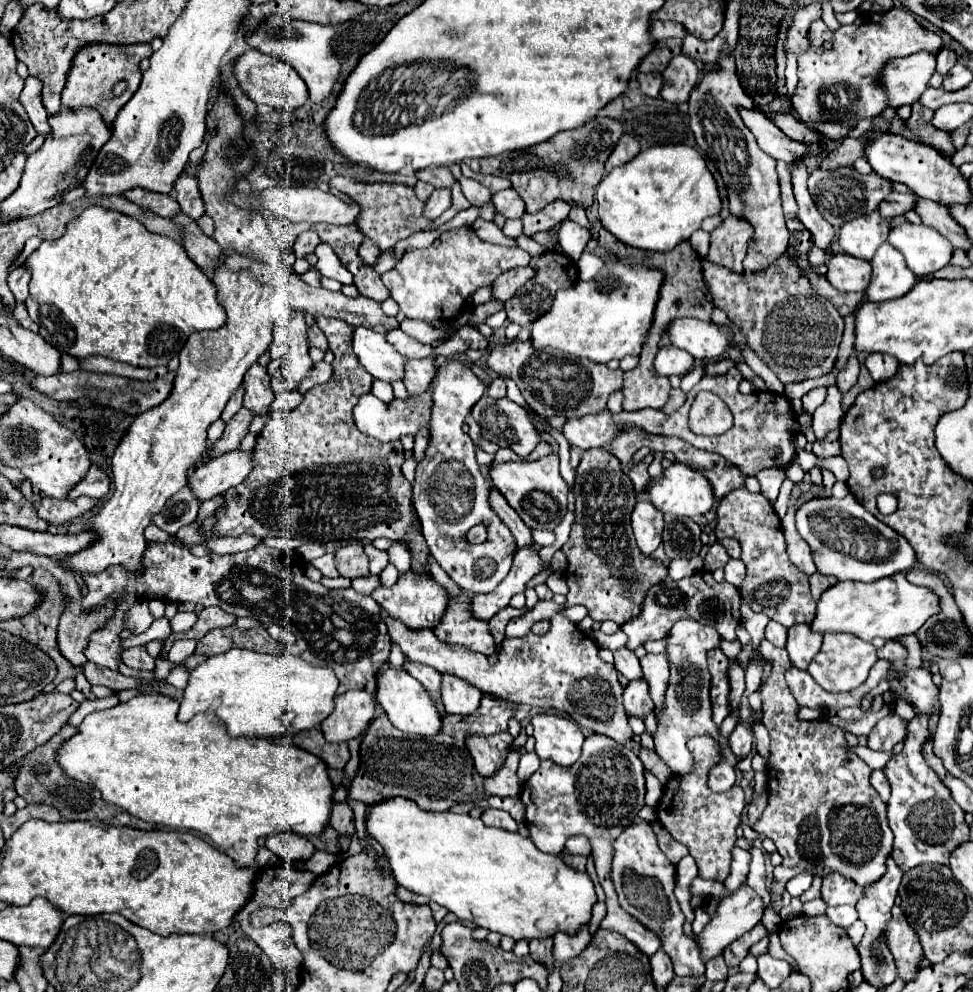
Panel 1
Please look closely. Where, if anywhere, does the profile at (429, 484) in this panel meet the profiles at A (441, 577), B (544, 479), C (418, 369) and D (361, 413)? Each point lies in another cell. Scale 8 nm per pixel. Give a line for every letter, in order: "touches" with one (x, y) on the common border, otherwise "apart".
A: touches (446, 572)
B: touches (488, 478)
C: touches (432, 377)
D: touches (429, 409)

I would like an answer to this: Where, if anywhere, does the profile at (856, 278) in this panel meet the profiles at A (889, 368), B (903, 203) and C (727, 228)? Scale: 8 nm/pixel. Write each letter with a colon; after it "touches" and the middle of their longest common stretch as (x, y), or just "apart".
A: apart
B: apart
C: apart

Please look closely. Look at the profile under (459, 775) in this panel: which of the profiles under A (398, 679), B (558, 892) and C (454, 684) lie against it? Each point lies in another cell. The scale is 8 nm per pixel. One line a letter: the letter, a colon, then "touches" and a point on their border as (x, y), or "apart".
A: touches (408, 732)
B: touches (413, 802)
C: touches (469, 713)

